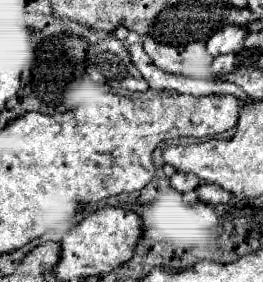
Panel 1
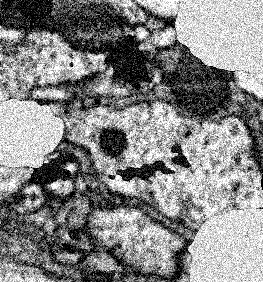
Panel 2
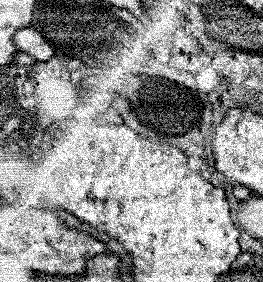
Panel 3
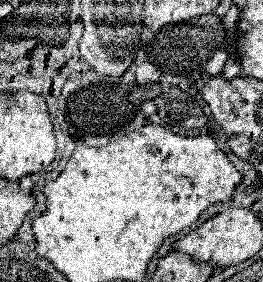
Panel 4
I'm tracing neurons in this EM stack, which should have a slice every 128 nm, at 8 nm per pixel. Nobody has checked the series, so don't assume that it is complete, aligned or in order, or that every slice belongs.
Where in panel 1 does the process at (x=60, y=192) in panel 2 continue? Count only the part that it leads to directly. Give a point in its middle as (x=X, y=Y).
(x=180, y=183)

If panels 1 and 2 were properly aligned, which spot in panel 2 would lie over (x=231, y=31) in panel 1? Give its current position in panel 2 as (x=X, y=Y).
(x=31, y=31)

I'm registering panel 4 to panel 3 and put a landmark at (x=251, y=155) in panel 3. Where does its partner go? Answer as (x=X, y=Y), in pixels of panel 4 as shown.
(x=7, y=149)

